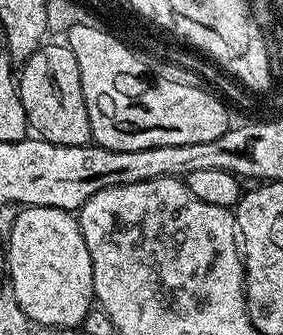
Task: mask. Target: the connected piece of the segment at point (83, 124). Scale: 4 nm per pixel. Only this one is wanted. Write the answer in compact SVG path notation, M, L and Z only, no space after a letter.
M59 42L59 44L44 43L29 59L22 61L21 68L23 68L23 73L18 73L17 87L27 115L28 125L34 131L36 128L39 131L36 133L42 139L54 144L81 146L82 144L92 143L91 123L89 122L89 114L81 90L81 70L77 66L77 58L73 58L73 50L63 42Z

